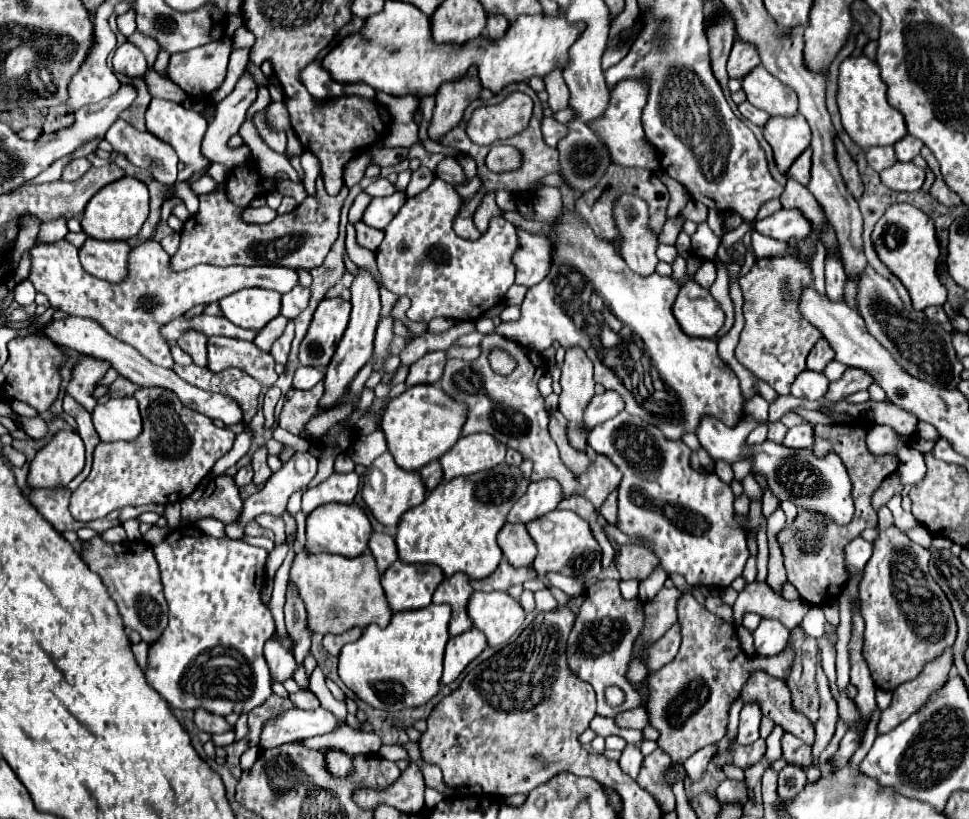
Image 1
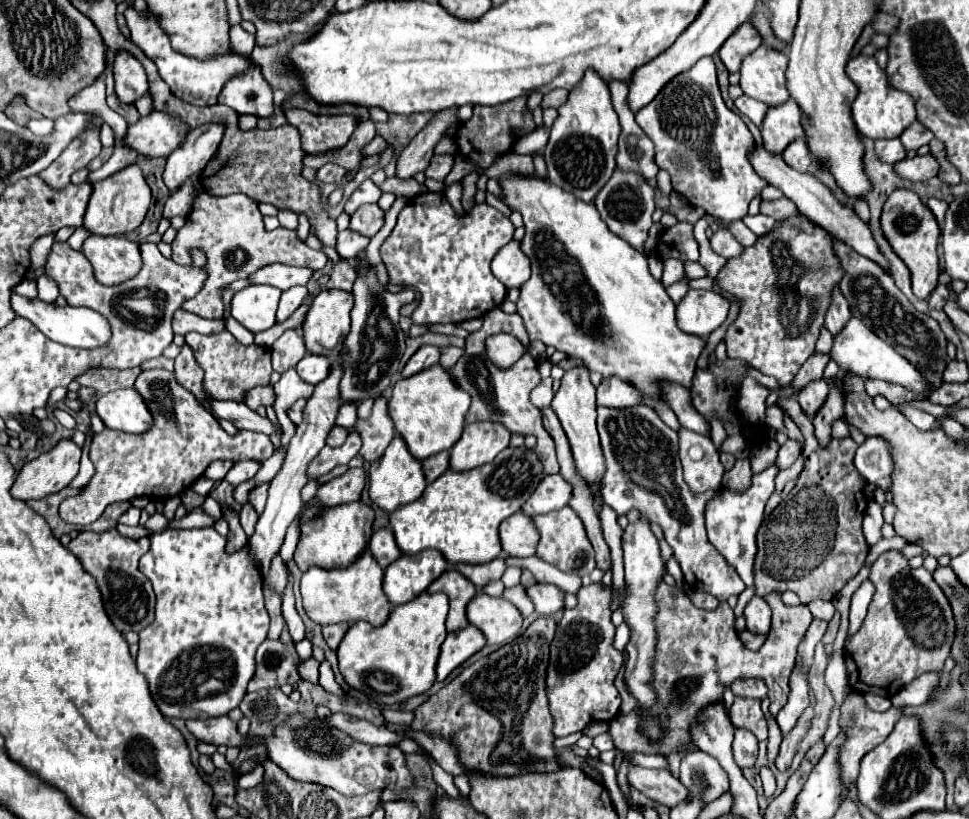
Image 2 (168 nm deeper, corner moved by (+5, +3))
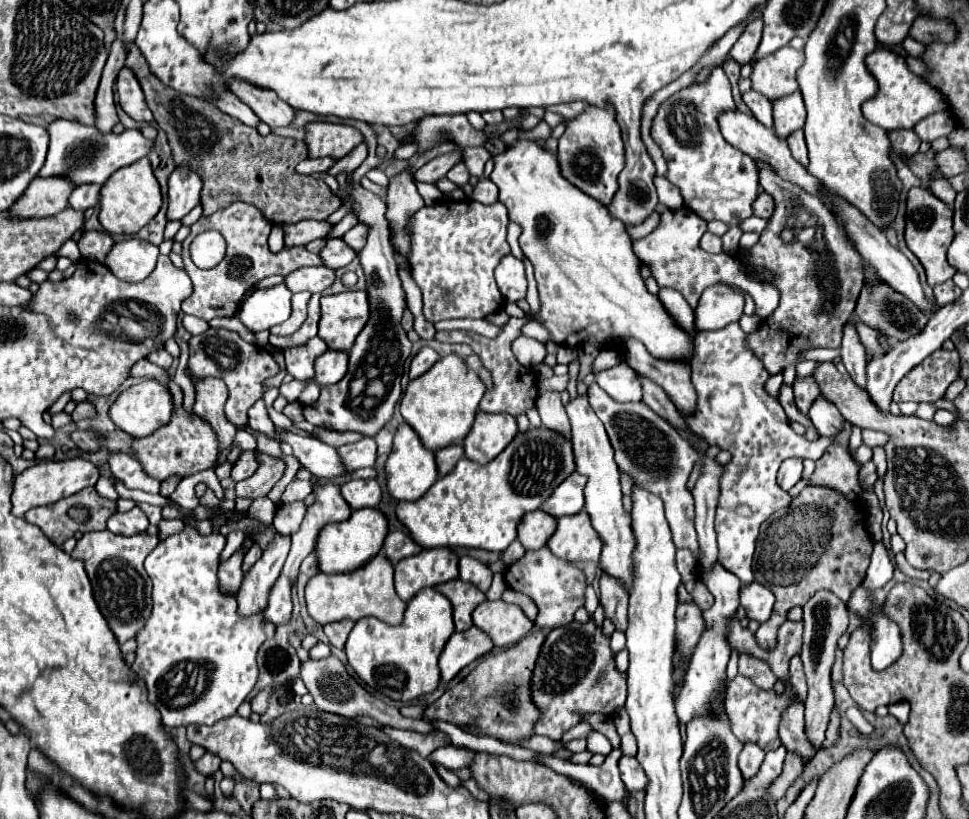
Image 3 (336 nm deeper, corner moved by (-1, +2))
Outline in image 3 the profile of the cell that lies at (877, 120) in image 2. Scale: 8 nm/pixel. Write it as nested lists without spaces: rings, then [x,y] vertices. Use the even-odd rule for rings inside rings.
[[[875,49],[873,53],[867,55],[865,61],[867,61],[869,71],[873,73],[873,77],[879,83],[879,93],[873,99],[869,99],[867,103],[863,103],[863,115],[871,123],[875,123],[887,131],[913,129],[915,123],[919,123],[927,115],[949,109],[949,103],[947,103],[947,99],[943,99],[943,93],[939,89],[931,87],[925,79],[921,79],[909,71],[905,57],[899,57],[897,53],[889,51],[889,49]]]

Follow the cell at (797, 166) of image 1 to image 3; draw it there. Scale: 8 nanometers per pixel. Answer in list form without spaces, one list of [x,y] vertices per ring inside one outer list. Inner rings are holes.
[[[803,129],[795,131],[793,135],[789,135],[789,137],[787,137],[787,143],[789,143],[789,149],[791,149],[793,157],[795,157],[801,165],[807,167],[809,159],[807,159],[807,145],[805,145],[805,137],[803,137]]]

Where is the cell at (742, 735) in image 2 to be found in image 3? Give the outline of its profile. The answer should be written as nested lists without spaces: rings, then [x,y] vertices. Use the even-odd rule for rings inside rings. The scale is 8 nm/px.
[[[745,743],[739,755],[739,769],[743,773],[743,779],[749,779],[759,771],[763,757],[765,757],[763,749],[759,749],[755,743]]]

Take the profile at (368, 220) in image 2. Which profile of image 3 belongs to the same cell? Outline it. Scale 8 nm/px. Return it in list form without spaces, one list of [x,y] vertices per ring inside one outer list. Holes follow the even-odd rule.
[[[355,225],[351,231],[347,231],[347,235],[343,237],[343,241],[355,251],[355,253],[359,253],[363,247],[365,247],[365,243],[367,243],[367,233],[369,233],[369,227],[367,225]]]

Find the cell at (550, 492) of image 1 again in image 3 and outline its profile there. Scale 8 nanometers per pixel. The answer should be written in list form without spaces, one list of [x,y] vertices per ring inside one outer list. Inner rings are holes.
[[[573,473],[567,477],[555,491],[553,495],[543,503],[543,511],[553,515],[553,517],[563,517],[563,515],[575,515],[583,509],[585,499],[583,499],[583,489],[585,489],[587,477]]]

